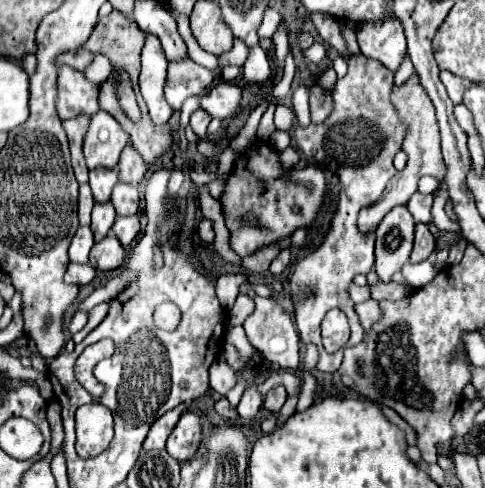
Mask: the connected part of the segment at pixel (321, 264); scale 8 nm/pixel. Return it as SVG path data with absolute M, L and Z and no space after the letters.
M352 55L348 57L348 73L338 79L332 91L334 111L330 113L330 117L320 125L294 129L296 149L306 159L312 159L316 165L336 173L342 183L340 203L334 213L332 227L324 237L324 243L296 265L296 271L290 279L290 295L298 295L306 287L312 289L312 295L296 307L296 325L302 345L314 343L318 347L316 369L326 373L338 371L342 359L342 353L326 353L320 339L320 323L330 309L338 307L348 315L352 329L348 347L364 339L364 329L356 319L354 301L348 295L348 287L358 273L368 273L374 265L374 233L362 235L358 231L358 211L366 205L372 205L382 195L386 183L396 175L392 157L396 155L396 151L400 151L402 139L406 135L406 127L400 123L396 109L390 103L392 85L394 73L388 71L388 67L364 55Z

